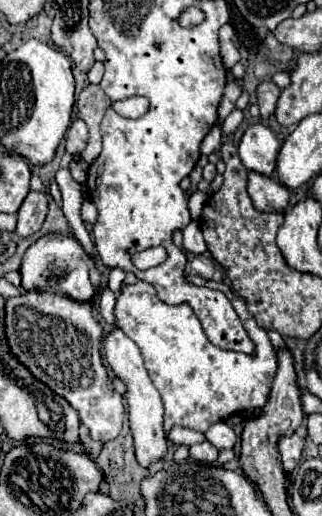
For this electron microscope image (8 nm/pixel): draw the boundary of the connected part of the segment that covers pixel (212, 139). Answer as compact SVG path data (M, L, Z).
M215 126L215 128L211 128L211 132L205 136L205 140L203 140L203 144L201 144L201 154L207 156L207 154L215 152L219 146L221 146L221 128Z

